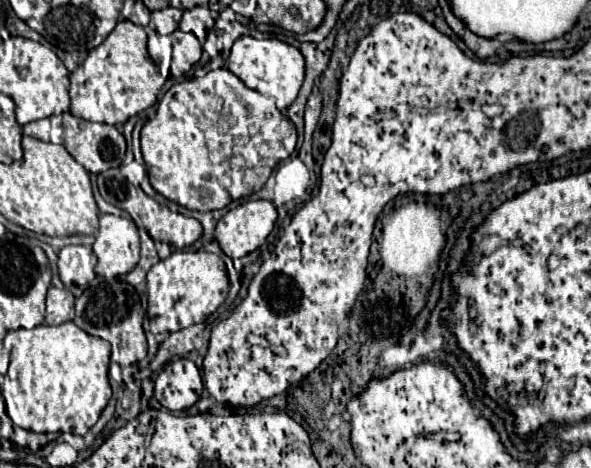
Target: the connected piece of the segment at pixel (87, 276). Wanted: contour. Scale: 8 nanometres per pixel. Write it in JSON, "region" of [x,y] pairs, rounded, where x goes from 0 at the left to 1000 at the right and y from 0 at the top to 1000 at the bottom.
{"region":[[[115,524],[98,541],[98,588],[108,613],[129,626],[129,635],[162,592],[159,571],[162,571],[162,545],[146,524]]]}

